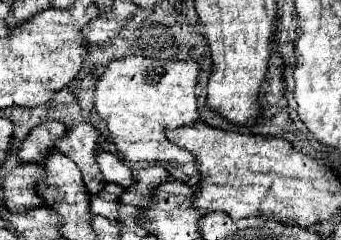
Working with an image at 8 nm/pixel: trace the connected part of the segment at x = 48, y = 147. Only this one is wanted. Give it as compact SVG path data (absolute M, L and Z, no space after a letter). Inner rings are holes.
M47 121L47 123L37 125L25 139L23 147L19 149L17 153L19 161L21 163L41 163L55 149L55 143L61 137L65 137L65 133L67 133L67 127L57 121Z

